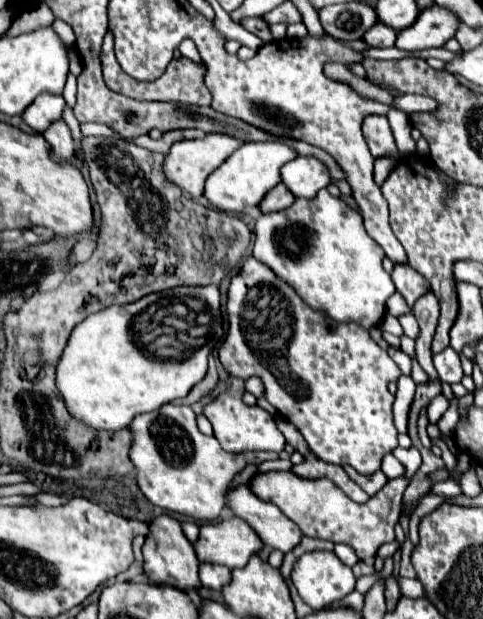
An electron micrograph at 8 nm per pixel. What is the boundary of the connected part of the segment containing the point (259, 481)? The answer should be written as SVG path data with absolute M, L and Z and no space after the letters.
M255 472L249 480L251 492L265 502L273 502L305 532L305 536L345 542L361 560L375 556L381 544L395 538L393 526L399 522L403 504L401 498L407 484L409 480L405 478L389 480L385 488L377 492L377 496L371 496L365 504L353 504L353 500L349 500L331 480L301 480L299 476L293 476L293 472Z

